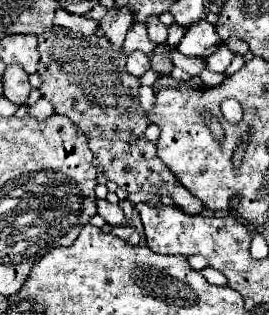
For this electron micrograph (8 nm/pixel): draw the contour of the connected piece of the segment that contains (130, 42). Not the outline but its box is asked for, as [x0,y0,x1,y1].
[124,23,154,55]

